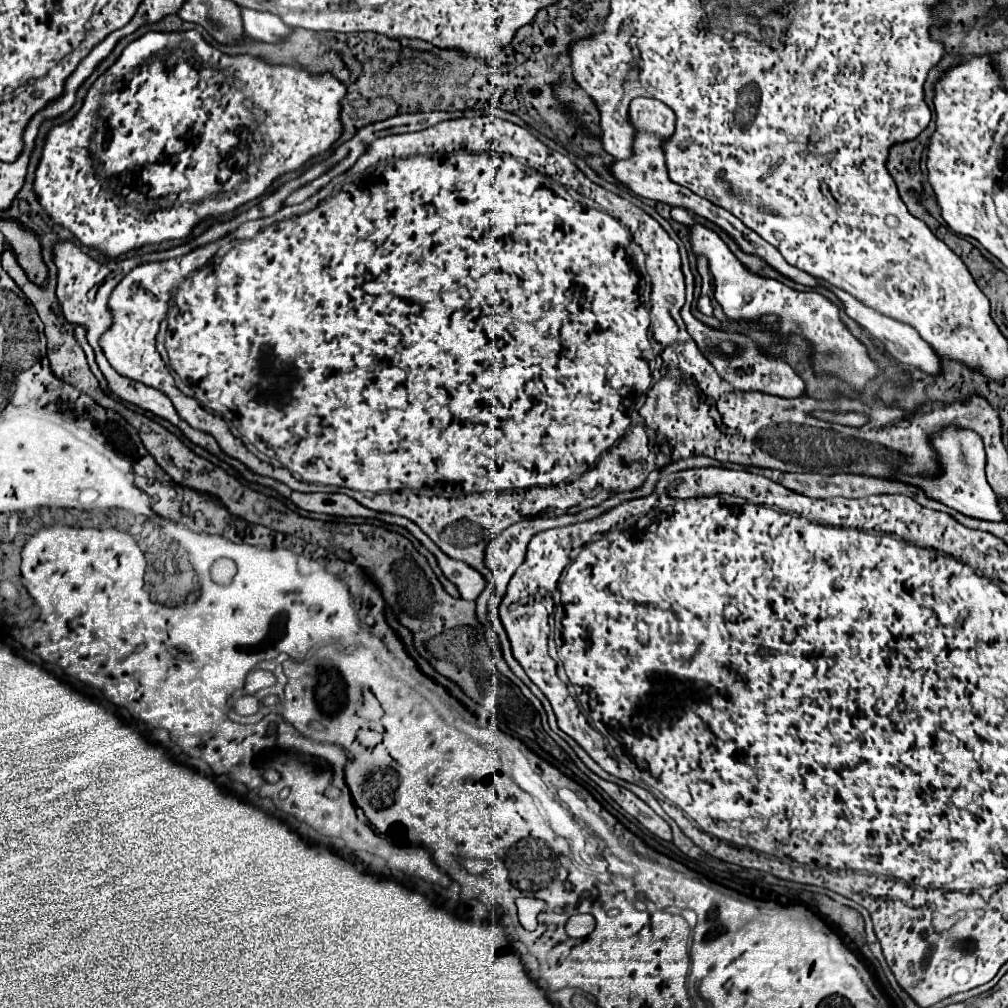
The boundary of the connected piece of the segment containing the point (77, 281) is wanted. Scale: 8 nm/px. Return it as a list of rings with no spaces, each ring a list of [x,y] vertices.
[[[256,208],[232,218],[230,222],[224,222],[224,224],[214,224],[210,230],[206,230],[200,238],[194,238],[192,242],[184,244],[184,246],[176,246],[172,250],[166,250],[166,252],[158,252],[158,254],[144,254],[144,256],[136,256],[136,258],[130,258],[130,260],[124,260],[124,262],[112,262],[112,264],[100,264],[92,258],[88,258],[78,246],[74,246],[72,242],[60,242],[54,246],[54,262],[56,262],[56,268],[58,268],[58,288],[56,288],[56,296],[60,300],[60,306],[62,306],[62,312],[66,316],[68,322],[72,324],[84,324],[88,328],[88,342],[92,348],[100,348],[100,336],[110,328],[110,322],[112,322],[112,314],[110,314],[110,308],[108,308],[108,298],[114,290],[114,286],[118,284],[118,280],[122,280],[132,268],[136,268],[138,264],[144,264],[144,262],[152,262],[152,260],[168,260],[168,258],[176,258],[176,256],[182,256],[182,254],[188,254],[188,250],[192,248],[198,248],[198,246],[204,246],[204,244],[210,244],[210,242],[216,242],[220,238],[224,238],[226,234],[238,230],[244,222],[248,220],[256,220]]]

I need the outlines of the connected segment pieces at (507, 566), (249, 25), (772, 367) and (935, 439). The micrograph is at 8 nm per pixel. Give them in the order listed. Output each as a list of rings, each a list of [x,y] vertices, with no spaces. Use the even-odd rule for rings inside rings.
[[[650,480],[644,482],[642,488],[634,490],[634,492],[624,492],[624,494],[616,494],[616,496],[610,496],[606,502],[602,502],[600,506],[594,506],[594,508],[588,508],[588,510],[582,510],[578,514],[568,514],[568,516],[560,516],[560,518],[534,518],[534,520],[522,520],[518,524],[512,524],[510,528],[506,528],[490,546],[488,546],[488,552],[486,552],[486,564],[488,568],[492,570],[494,574],[494,584],[496,584],[496,590],[494,590],[494,596],[490,600],[490,604],[500,604],[502,598],[504,598],[504,592],[506,592],[506,586],[512,578],[512,574],[516,572],[516,568],[524,562],[524,554],[526,554],[526,546],[530,542],[530,538],[542,530],[550,530],[550,528],[558,528],[558,526],[570,526],[570,524],[578,524],[578,522],[588,522],[590,518],[596,518],[612,508],[616,508],[618,504],[626,502],[626,500],[634,500],[634,498],[642,498],[642,496],[648,496],[652,490],[654,490],[656,484],[652,484]]]
[[[240,8],[240,16],[242,16],[244,32],[248,36],[264,40],[264,42],[278,42],[290,32],[290,26],[286,26],[278,16],[274,16],[270,12]]]
[[[668,228],[668,234],[678,242],[680,246],[680,256],[682,256],[682,272],[686,276],[686,304],[682,306],[680,310],[680,316],[682,320],[686,322],[686,328],[688,328],[688,334],[694,338],[694,342],[698,344],[698,348],[702,350],[702,354],[708,358],[708,362],[718,370],[720,378],[730,382],[730,386],[736,386],[736,390],[742,390],[742,392],[748,392],[748,390],[758,390],[758,392],[766,392],[766,394],[776,394],[776,396],[782,396],[782,398],[798,398],[802,396],[804,392],[804,382],[802,378],[784,362],[784,360],[774,360],[774,358],[768,358],[764,354],[760,354],[760,350],[756,348],[756,344],[752,340],[748,340],[746,336],[740,336],[740,334],[732,334],[732,332],[724,332],[724,330],[716,330],[716,328],[710,328],[706,324],[702,324],[700,320],[696,320],[692,314],[690,314],[690,304],[692,304],[692,290],[694,290],[694,276],[690,272],[690,266],[688,266],[688,256],[686,256],[686,248],[684,244],[680,242],[678,234]]]
[[[946,428],[944,432],[932,436],[932,444],[940,454],[942,476],[928,480],[928,478],[918,478],[918,476],[910,478],[910,476],[898,474],[896,480],[924,488],[930,498],[938,498],[946,506],[950,506],[950,508],[966,514],[966,516],[974,516],[974,518],[982,518],[982,520],[996,520],[996,522],[1004,520],[1004,516],[998,508],[996,494],[992,492],[992,488],[986,480],[986,474],[984,474],[984,458],[986,456],[984,456],[982,438],[970,430]]]

